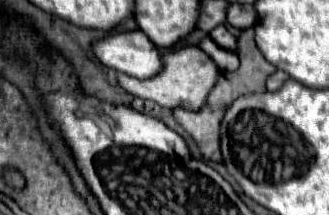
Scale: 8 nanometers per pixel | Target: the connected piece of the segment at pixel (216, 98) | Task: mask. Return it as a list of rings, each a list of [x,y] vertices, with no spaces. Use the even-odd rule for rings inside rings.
[[[246,28],[242,30],[242,34],[238,36],[238,50],[236,50],[238,58],[240,58],[240,68],[236,72],[220,72],[218,76],[218,82],[216,86],[210,90],[208,94],[208,100],[206,104],[198,110],[198,112],[190,112],[190,110],[182,110],[182,108],[174,108],[172,114],[174,114],[174,120],[192,136],[192,140],[198,144],[200,148],[200,154],[206,158],[206,160],[214,160],[214,162],[220,162],[222,160],[222,154],[220,154],[220,120],[226,112],[226,108],[238,98],[238,96],[244,96],[244,94],[252,94],[252,92],[264,92],[266,86],[266,78],[270,74],[276,72],[276,68],[266,62],[262,58],[262,54],[258,52],[256,44],[254,44],[254,30],[252,28]],[[212,126],[214,126],[214,136],[212,136]]]

